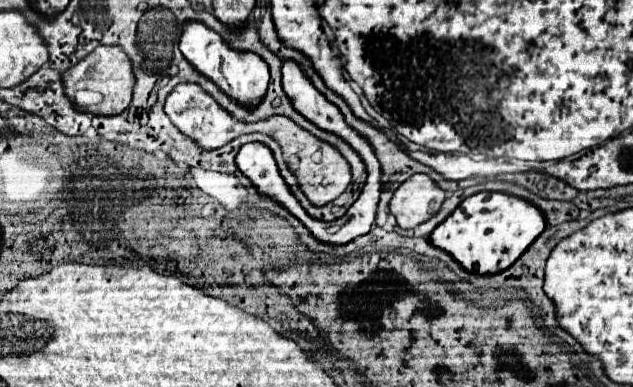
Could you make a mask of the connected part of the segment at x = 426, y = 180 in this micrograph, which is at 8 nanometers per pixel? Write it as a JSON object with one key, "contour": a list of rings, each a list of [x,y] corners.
{"contour":[[[414,174],[394,192],[390,212],[400,228],[414,228],[432,218],[440,210],[444,198],[446,192],[428,174]]]}

